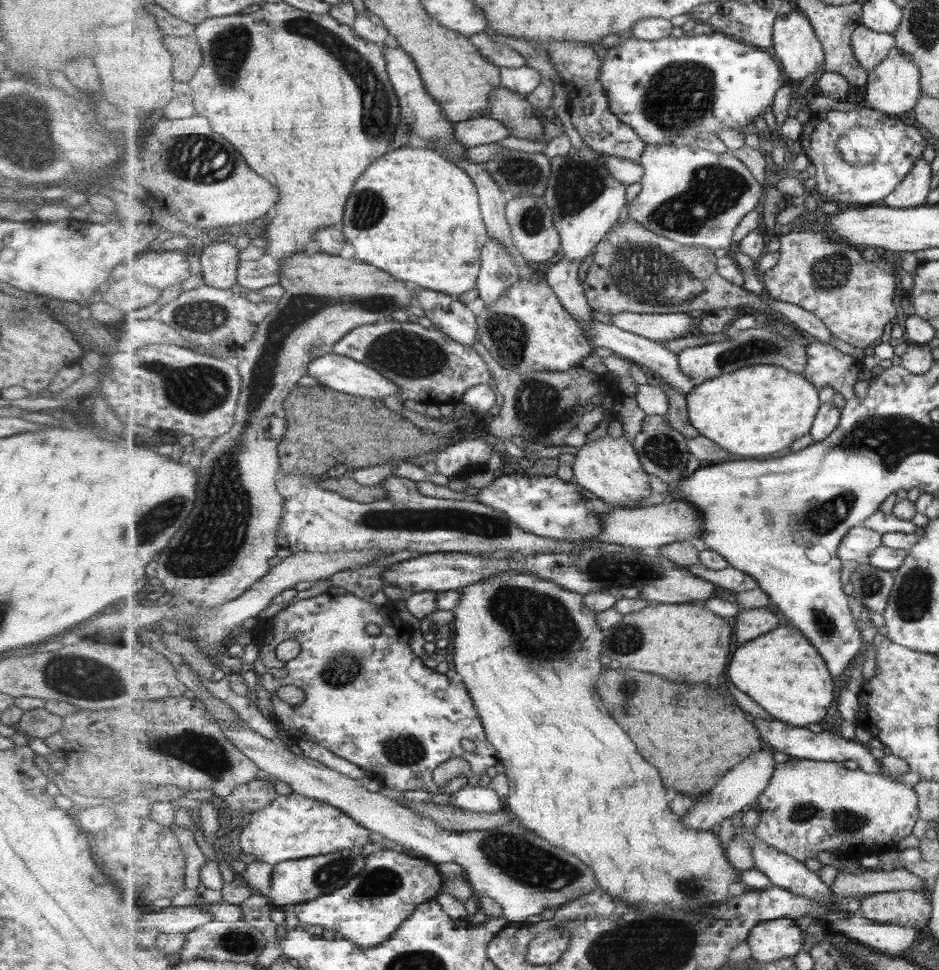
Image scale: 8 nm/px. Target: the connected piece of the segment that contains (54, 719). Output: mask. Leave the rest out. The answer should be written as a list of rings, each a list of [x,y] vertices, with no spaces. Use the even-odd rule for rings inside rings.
[[[43,707],[23,711],[19,720],[13,725],[15,732],[27,738],[41,738],[55,734],[61,728],[62,717],[57,716]]]

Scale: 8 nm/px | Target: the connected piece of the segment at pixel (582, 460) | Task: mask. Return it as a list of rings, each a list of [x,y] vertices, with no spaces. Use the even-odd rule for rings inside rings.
[[[603,436],[594,442],[585,443],[578,448],[573,462],[572,471],[578,484],[592,492],[604,502],[613,507],[625,507],[625,509],[639,507],[639,499],[644,492],[649,492],[649,473],[642,466],[642,460],[636,452],[634,443],[625,436],[613,438]]]

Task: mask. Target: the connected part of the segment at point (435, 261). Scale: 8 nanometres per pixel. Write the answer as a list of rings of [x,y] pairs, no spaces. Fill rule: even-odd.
[[[408,143],[398,149],[393,148],[385,156],[374,160],[374,162],[375,164],[371,164],[371,168],[366,170],[358,182],[355,183],[351,200],[347,201],[347,220],[343,220],[345,226],[343,226],[342,231],[345,232],[348,242],[351,242],[354,247],[355,255],[353,258],[356,261],[363,261],[365,264],[377,266],[377,268],[393,274],[399,280],[415,282],[417,286],[442,292],[454,298],[459,296],[459,294],[465,294],[469,290],[473,290],[473,288],[477,289],[477,280],[481,270],[482,250],[485,243],[489,240],[490,232],[487,230],[486,221],[483,218],[478,188],[471,175],[465,172],[465,170],[461,170],[459,165],[456,165],[454,161],[451,161],[442,152],[435,150],[435,148],[429,149],[421,144],[411,145]]]

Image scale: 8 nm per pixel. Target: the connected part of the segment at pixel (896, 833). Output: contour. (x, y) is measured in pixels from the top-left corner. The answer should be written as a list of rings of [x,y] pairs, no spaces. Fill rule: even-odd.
[[[797,757],[775,766],[769,786],[750,808],[761,814],[761,822],[754,829],[757,837],[801,862],[817,859],[823,851],[843,850],[846,858],[860,860],[861,856],[896,850],[903,838],[913,834],[917,820],[923,815],[920,798],[913,786],[906,786],[891,776],[865,772],[863,769],[849,770],[845,762],[832,763]]]

